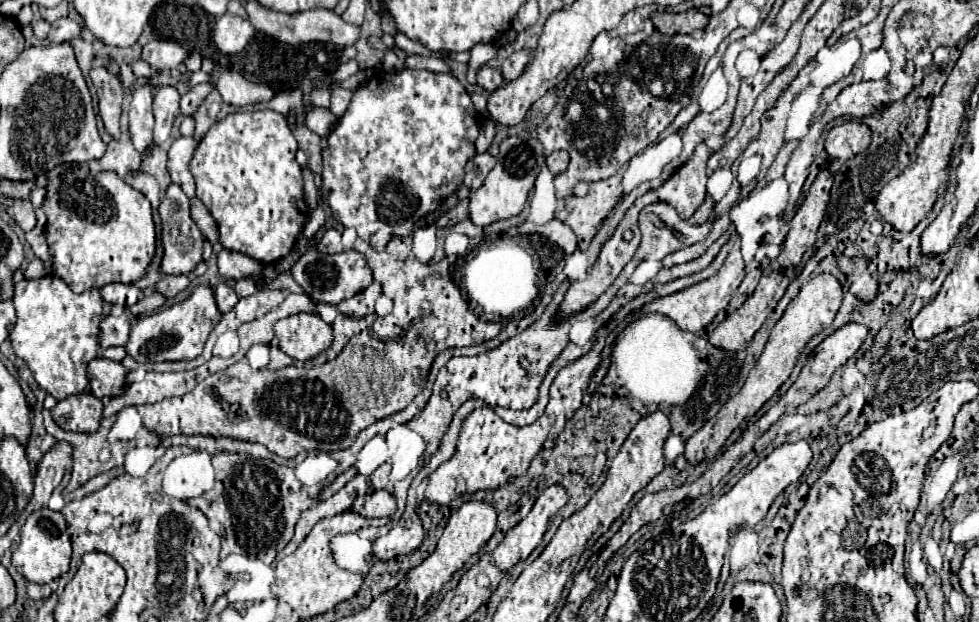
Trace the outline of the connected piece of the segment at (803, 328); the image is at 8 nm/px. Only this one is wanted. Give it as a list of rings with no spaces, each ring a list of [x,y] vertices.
[[[820,273],[814,279],[810,279],[800,293],[790,301],[788,309],[784,311],[782,319],[774,325],[770,339],[760,355],[760,359],[756,361],[754,369],[750,371],[744,387],[718,411],[718,415],[708,421],[698,433],[694,433],[688,441],[686,441],[686,459],[696,465],[698,461],[710,461],[716,457],[716,453],[720,451],[720,447],[726,443],[726,439],[732,435],[732,431],[748,417],[752,417],[778,389],[780,385],[790,377],[802,349],[806,347],[806,343],[818,335],[820,331],[824,331],[832,321],[834,315],[838,313],[842,303],[842,285],[836,277],[828,275],[828,273]]]

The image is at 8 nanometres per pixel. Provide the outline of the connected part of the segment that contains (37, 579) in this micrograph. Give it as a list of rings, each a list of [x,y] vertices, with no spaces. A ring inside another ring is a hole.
[[[48,507],[30,513],[24,527],[20,529],[20,545],[12,555],[12,565],[16,567],[16,571],[24,575],[24,579],[30,583],[52,583],[56,577],[68,571],[70,557],[70,535],[62,513],[50,511]]]

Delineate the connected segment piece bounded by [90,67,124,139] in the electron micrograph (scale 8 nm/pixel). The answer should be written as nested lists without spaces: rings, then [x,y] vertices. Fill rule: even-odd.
[[[94,67],[90,71],[90,79],[98,93],[98,107],[100,107],[100,117],[104,121],[104,127],[114,139],[120,139],[118,121],[120,121],[122,101],[124,101],[122,85],[118,77],[112,75],[106,67]]]

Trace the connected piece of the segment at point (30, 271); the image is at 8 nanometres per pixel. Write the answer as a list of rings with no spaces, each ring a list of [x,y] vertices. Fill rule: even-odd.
[[[34,258],[24,272],[26,279],[38,279],[44,275],[46,275],[44,264],[38,258]]]

